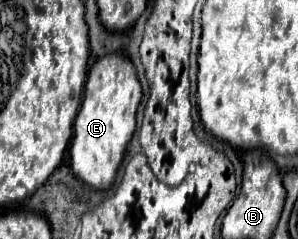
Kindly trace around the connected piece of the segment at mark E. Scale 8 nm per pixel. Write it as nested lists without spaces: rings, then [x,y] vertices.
[[[124,55],[100,57],[84,87],[82,107],[74,121],[74,137],[70,143],[72,173],[92,189],[108,189],[116,179],[116,171],[124,159],[126,147],[136,129],[136,111],[142,99],[142,87],[132,61]]]

